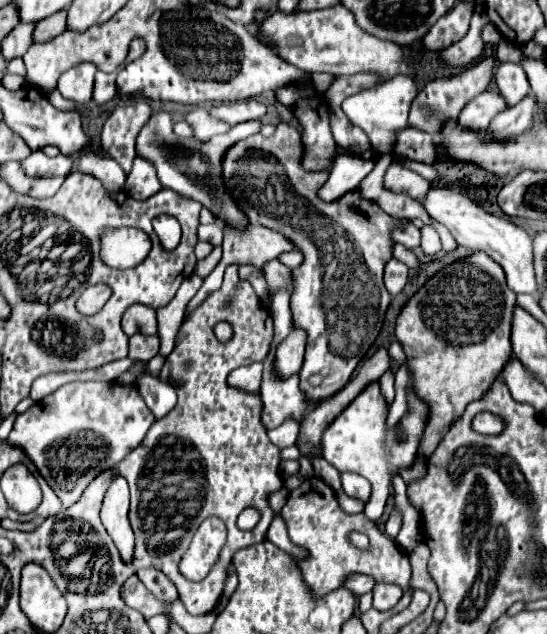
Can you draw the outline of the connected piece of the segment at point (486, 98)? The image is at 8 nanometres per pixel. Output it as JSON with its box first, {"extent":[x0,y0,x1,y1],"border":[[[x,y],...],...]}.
{"extent":[458,91,504,131],"border":[[[484,91],[476,95],[460,113],[458,125],[468,131],[482,131],[488,127],[496,113],[504,111],[504,99],[496,91]]]}

